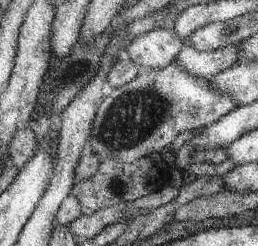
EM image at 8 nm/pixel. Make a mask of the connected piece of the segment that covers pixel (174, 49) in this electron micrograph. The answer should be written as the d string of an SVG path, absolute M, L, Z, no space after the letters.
M157 27L131 40L124 56L143 68L160 70L175 62L177 54L187 44L175 33L173 27Z

